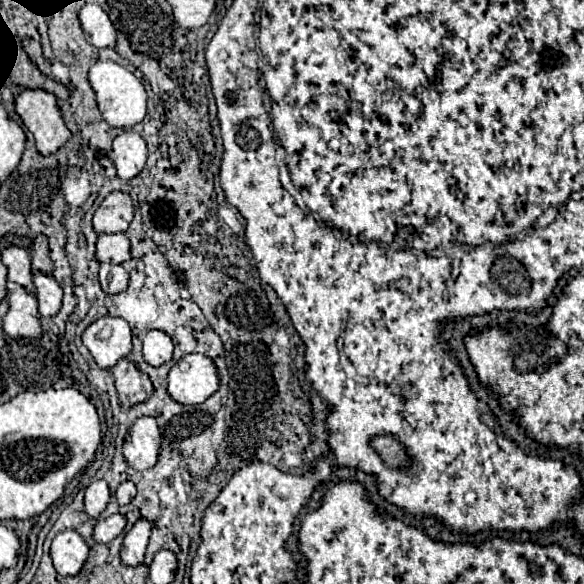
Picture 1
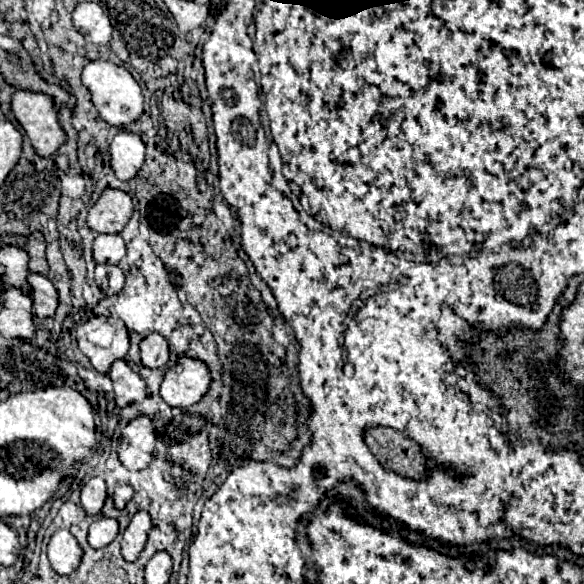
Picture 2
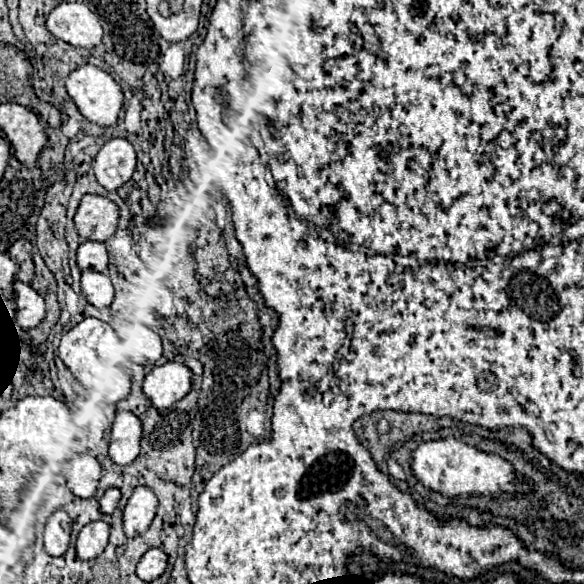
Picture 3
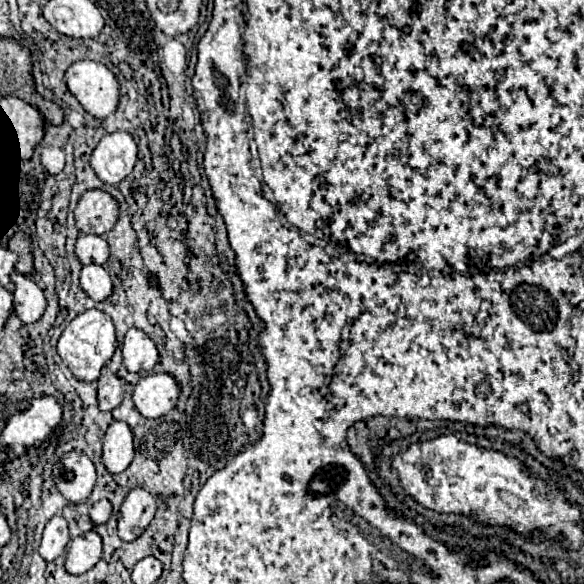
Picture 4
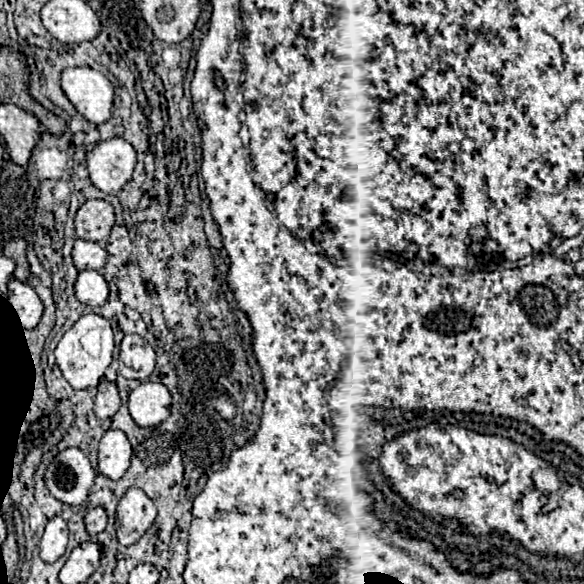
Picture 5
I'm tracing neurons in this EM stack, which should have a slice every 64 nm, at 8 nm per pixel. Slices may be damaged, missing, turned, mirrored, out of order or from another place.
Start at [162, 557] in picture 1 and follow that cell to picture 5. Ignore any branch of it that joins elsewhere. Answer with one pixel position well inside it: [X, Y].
[144, 579]

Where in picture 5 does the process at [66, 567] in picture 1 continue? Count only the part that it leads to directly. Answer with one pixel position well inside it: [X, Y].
[54, 543]

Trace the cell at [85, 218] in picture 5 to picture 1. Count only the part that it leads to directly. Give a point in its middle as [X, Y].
[114, 215]

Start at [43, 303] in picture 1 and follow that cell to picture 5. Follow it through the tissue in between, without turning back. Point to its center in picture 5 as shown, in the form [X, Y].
[27, 308]

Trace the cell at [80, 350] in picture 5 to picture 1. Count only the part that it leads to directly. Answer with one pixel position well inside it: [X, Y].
[108, 340]

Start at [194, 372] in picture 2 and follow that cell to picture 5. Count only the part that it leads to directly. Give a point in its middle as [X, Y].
[151, 404]

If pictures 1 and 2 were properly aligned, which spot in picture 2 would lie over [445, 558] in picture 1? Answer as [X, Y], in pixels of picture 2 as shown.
[445, 558]

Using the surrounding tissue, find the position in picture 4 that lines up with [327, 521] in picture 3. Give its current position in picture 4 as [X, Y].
[324, 528]

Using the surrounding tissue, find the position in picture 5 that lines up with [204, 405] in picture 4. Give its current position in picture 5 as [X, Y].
[205, 411]

